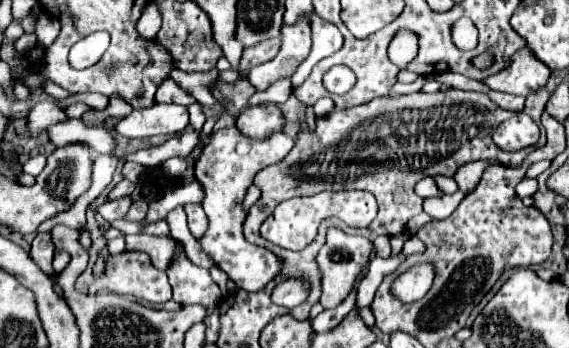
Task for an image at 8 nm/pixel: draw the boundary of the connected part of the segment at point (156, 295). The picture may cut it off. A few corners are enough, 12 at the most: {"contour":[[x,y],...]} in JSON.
{"contour":[[145,252],[105,256],[91,284],[151,304],[171,300],[167,274]]}

